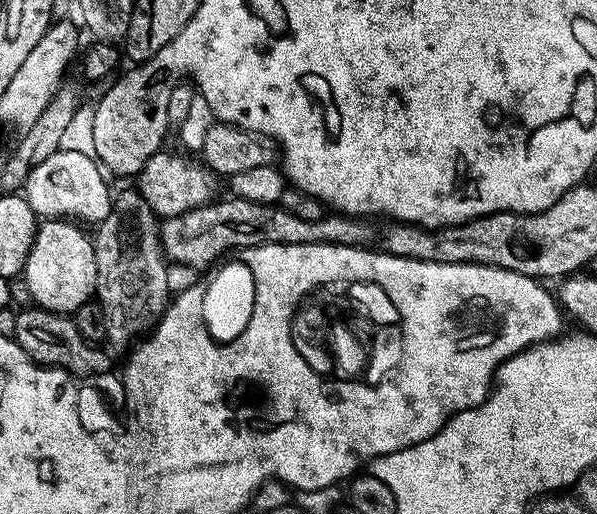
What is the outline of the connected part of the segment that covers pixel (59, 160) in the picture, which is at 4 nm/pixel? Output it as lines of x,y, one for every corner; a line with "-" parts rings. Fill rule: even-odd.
61,149
39,162
25,179
23,195
25,201
41,218
77,218
100,222
106,220
113,209
114,193
109,193
109,184
102,165
92,156
-
102,172
102,173
101,173

